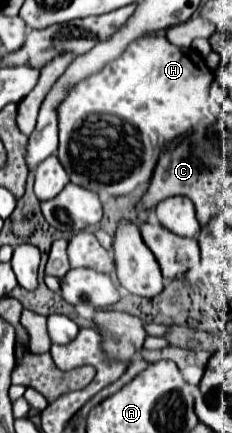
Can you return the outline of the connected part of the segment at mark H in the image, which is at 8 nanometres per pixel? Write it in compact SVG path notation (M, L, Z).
M139 37L127 45L127 49L101 71L75 83L65 99L57 107L59 119L59 151L57 159L65 167L71 183L107 195L131 195L139 187L147 185L155 169L159 151L167 147L175 137L187 133L203 117L203 109L209 99L209 87L215 73L207 67L203 55L199 61L191 55L193 49L181 49L171 45L165 37Z

